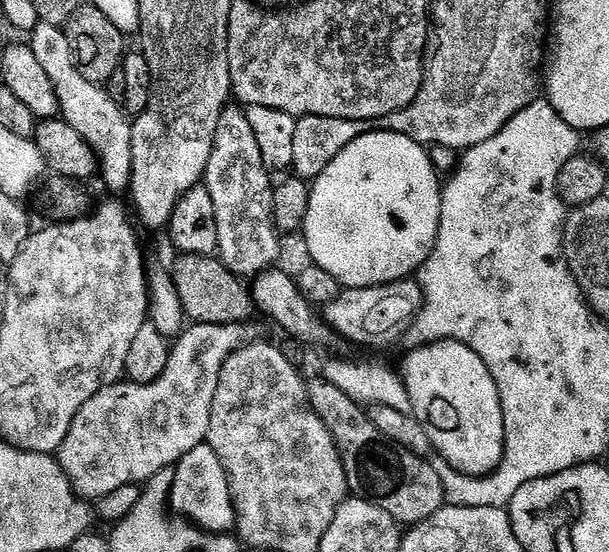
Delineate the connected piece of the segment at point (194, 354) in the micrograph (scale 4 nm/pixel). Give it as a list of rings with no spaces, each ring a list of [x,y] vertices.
[[[205,322],[192,324],[175,339],[168,362],[160,378],[145,386],[136,386],[129,380],[121,380],[117,386],[105,384],[100,391],[74,416],[66,440],[58,451],[58,463],[63,475],[81,499],[99,500],[119,490],[127,491],[135,482],[147,483],[156,474],[165,473],[166,467],[175,467],[184,454],[205,445],[210,416],[214,404],[214,392],[218,392],[218,380],[227,358],[220,358],[216,366],[208,366],[208,327]]]

